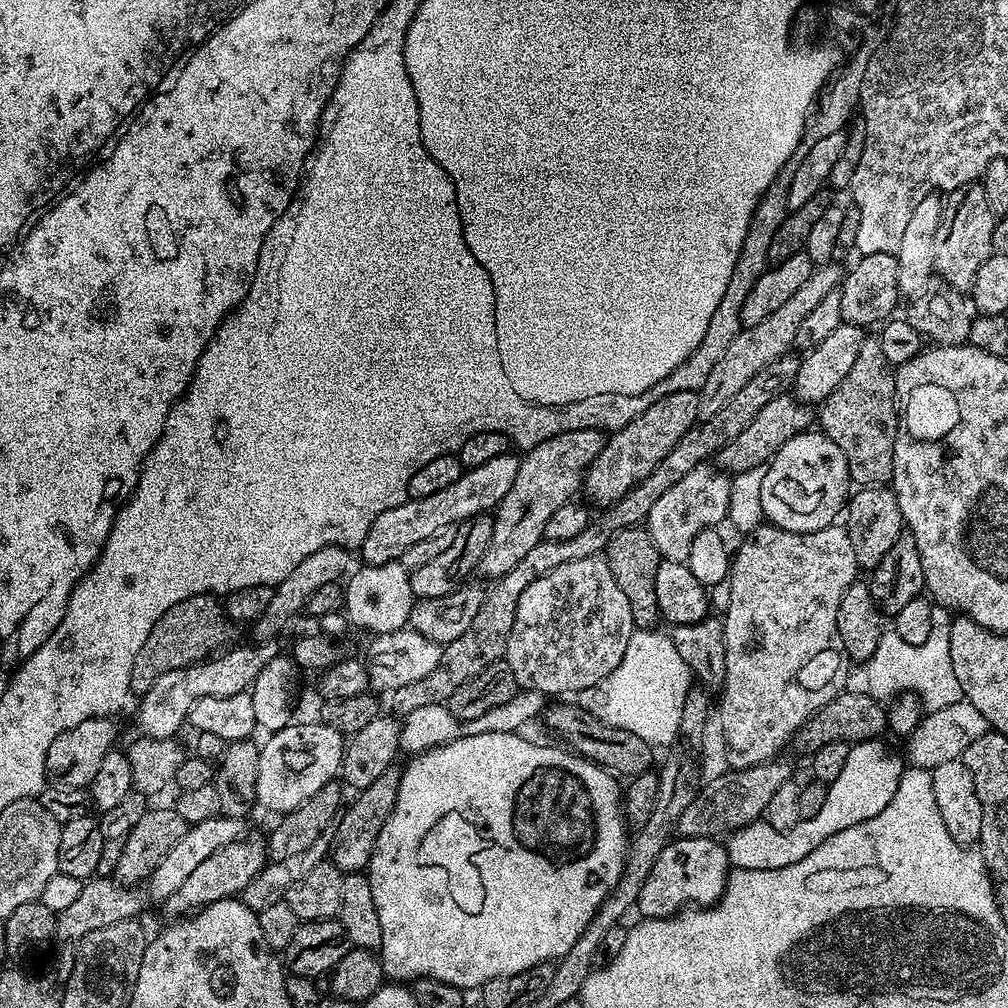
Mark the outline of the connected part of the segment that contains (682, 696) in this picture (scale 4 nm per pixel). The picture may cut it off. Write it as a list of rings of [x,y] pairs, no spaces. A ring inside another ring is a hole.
[[[636,630],[618,670],[606,674],[592,688],[582,689],[578,704],[604,724],[630,730],[630,734],[638,734],[647,744],[668,746],[681,735],[682,706],[690,698],[692,679],[692,669],[665,633],[663,636],[660,630]]]

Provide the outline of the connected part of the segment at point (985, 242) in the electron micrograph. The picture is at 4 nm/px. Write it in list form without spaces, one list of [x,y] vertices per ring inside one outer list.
[[[980,182],[967,185],[956,198],[956,205],[953,208],[951,205],[946,227],[936,238],[935,271],[938,276],[940,272],[941,278],[944,279],[941,281],[947,287],[968,290],[971,289],[974,274],[978,274],[978,266],[982,266],[986,258],[994,255],[992,239],[998,216],[990,210],[990,205],[986,200],[986,191]]]

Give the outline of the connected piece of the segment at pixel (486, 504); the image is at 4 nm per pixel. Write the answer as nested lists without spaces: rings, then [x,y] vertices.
[[[503,459],[491,460],[477,468],[461,471],[454,486],[440,490],[430,498],[409,498],[402,506],[394,506],[394,510],[378,514],[374,526],[370,526],[366,538],[360,543],[358,555],[361,556],[361,561],[365,565],[386,563],[414,546],[414,542],[422,542],[444,530],[440,528],[451,529],[470,518],[491,513],[502,502],[502,498],[506,498],[512,485],[511,479],[507,475],[504,477],[504,463]]]

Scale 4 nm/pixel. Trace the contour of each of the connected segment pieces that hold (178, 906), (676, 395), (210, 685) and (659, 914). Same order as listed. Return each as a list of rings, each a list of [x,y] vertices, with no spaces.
[[[249,835],[222,846],[222,850],[214,850],[206,862],[202,862],[190,873],[190,878],[178,886],[178,891],[172,894],[168,900],[163,901],[162,908],[168,918],[184,918],[189,915],[190,910],[199,910],[208,904],[219,900],[227,900],[243,893],[245,886],[254,882],[254,878],[269,863],[268,845],[265,837]]]
[[[669,391],[669,396],[661,395],[634,422],[622,426],[622,430],[611,433],[605,439],[602,450],[590,462],[588,471],[582,477],[582,496],[589,505],[597,504],[600,510],[612,505],[638,486],[655,468],[682,442],[682,438],[701,419],[700,397],[695,391]]]
[[[260,642],[255,645],[257,648],[229,647],[199,664],[162,674],[162,678],[158,678],[158,682],[154,682],[154,686],[139,697],[140,709],[136,712],[136,720],[141,728],[139,731],[154,738],[173,739],[176,731],[185,727],[188,710],[202,698],[226,698],[230,694],[249,691],[263,667],[278,655],[278,648],[274,645],[272,642]]]
[[[706,837],[673,838],[658,854],[650,874],[641,883],[634,908],[641,917],[659,920],[675,916],[685,906],[711,906],[720,899],[728,881],[730,865],[727,847],[719,839]]]

